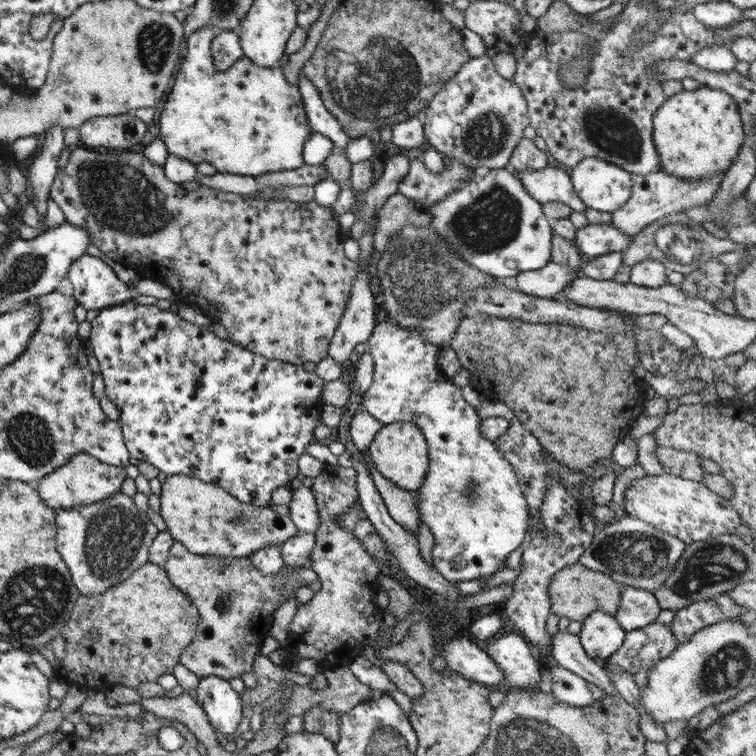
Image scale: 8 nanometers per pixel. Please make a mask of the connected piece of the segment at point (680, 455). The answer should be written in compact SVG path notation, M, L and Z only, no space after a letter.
M667 446L656 447L655 458L659 460L663 473L679 476L681 479L703 482L706 472L700 468L700 458L693 452Z

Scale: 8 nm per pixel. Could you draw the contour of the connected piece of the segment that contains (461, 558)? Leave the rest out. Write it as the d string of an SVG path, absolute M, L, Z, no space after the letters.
M381 313L375 318L371 336L364 345L373 360L373 370L371 383L364 394L359 396L363 411L382 424L413 422L425 438L428 470L416 494L421 520L429 528L429 534L433 538L433 548L429 554L433 566L450 583L491 576L501 569L506 556L523 542L527 530L529 505L525 501L515 470L501 455L497 445L481 436L479 424L482 419L467 403L459 388L451 381L438 379L436 356L440 351L439 346L429 343L415 329L396 326Z

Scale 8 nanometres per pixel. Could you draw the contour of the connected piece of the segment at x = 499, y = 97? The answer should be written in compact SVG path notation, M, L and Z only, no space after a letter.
M491 53L470 58L465 64L461 65L457 74L445 82L441 90L433 95L433 99L421 111L420 118L423 124L424 140L431 149L474 170L507 167L513 149L522 137L523 128L530 126L527 106L521 90L517 88L517 84L513 80L501 78L495 72L493 62L491 62Z

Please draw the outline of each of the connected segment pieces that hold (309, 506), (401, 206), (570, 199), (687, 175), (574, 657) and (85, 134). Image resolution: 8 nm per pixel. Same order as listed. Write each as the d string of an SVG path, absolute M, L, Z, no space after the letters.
M293 483L291 487L291 500L288 502L288 517L293 521L295 528L305 534L315 534L320 516L310 487Z
M398 193L387 198L379 209L376 217L375 232L373 232L373 249L381 255L389 244L391 237L396 236L406 225L421 228L428 227L431 213L428 210L416 209L414 204L408 204L407 197Z
M545 166L541 170L514 171L524 190L539 204L561 202L572 212L584 213L586 207L573 191L570 177L563 170Z
M700 86L692 91L682 89L668 96L652 116L652 141L659 157L658 170L682 180L703 180L719 171L725 172L743 143L742 118L735 101L727 93L711 87Z
M566 630L557 631L551 649L556 665L564 667L582 680L603 690L606 697L617 697L618 693L609 683L605 670L585 655L577 635Z
M130 112L115 116L94 116L78 127L79 144L87 148L103 146L128 150L141 141L146 127L145 123Z

